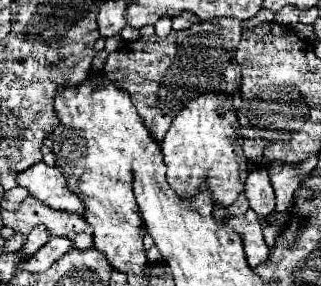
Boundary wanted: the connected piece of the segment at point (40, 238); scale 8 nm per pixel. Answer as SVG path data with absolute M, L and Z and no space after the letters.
M37 225L37 227L25 237L25 243L23 243L21 251L27 253L27 255L31 257L31 255L35 255L47 241L49 241L49 233L47 233L47 229L45 229L43 225Z

